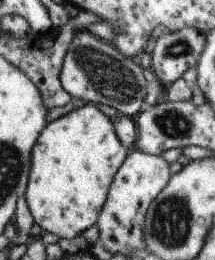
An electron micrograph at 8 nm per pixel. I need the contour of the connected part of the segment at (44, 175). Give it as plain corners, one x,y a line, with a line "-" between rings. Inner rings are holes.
87,104
44,127
32,151
30,179
24,195
33,221
42,228
42,233
52,233
61,239
74,239
97,223
112,181
130,154
130,150
116,136
113,123
114,119
100,112
96,105

